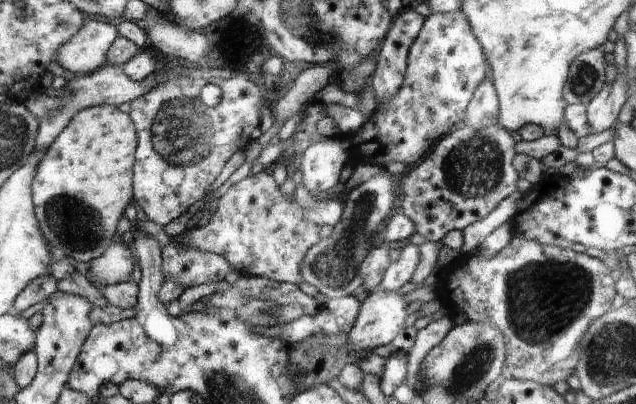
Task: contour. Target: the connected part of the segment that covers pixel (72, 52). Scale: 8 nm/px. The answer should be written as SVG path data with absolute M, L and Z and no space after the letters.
M86 16L79 32L57 53L57 62L75 75L92 73L107 64L107 51L118 37L116 23Z

